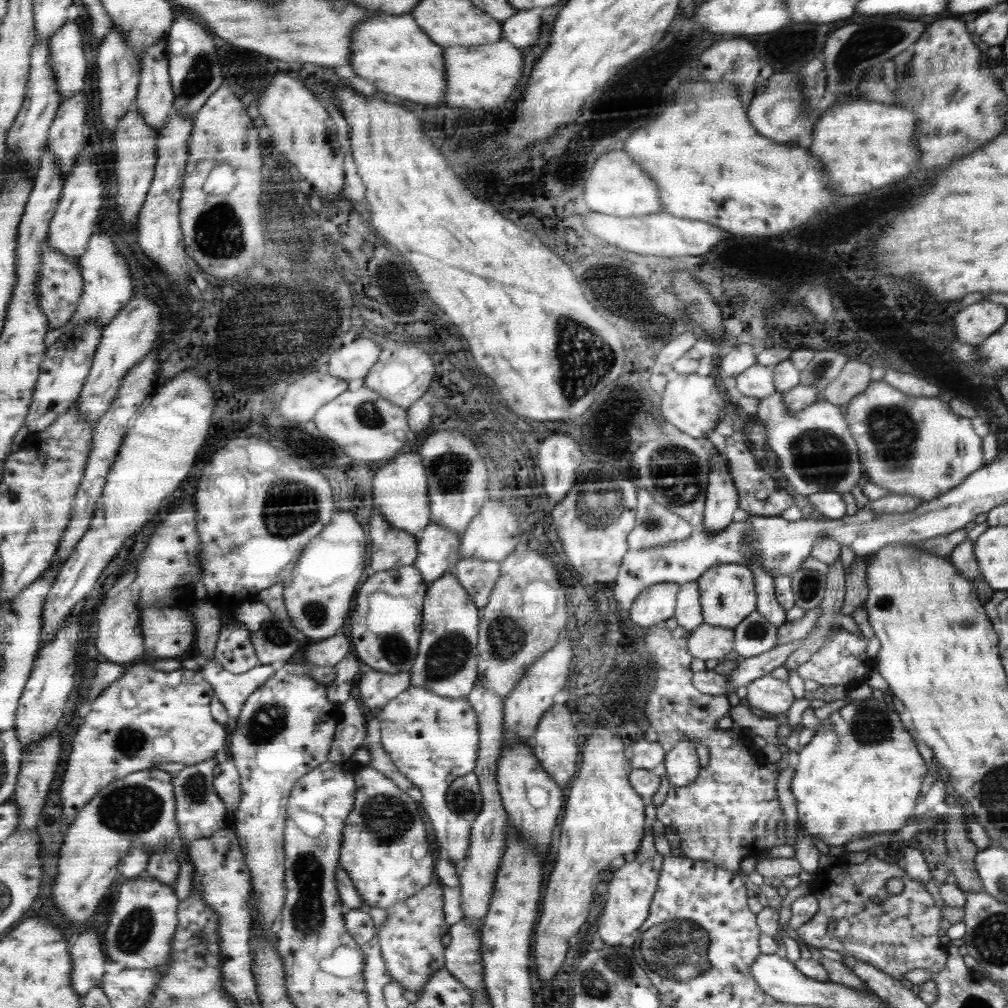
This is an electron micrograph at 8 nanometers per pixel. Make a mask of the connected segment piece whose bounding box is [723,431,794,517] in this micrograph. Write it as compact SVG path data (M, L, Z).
M736 431L731 436L725 438L724 454L728 457L730 472L737 489L738 506L744 512L750 512L752 516L776 516L784 510L789 509L794 504L794 498L776 482L768 476L756 460L756 456L748 450L748 446L742 441L742 433Z

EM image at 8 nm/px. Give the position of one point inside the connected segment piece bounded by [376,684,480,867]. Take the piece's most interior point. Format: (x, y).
(433, 740)

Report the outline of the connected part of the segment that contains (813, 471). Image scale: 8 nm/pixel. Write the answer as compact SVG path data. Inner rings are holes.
M776 392L760 399L755 419L764 425L764 436L768 446L774 450L786 480L796 495L850 492L860 478L858 450L848 420L840 407L819 400L801 412L791 411L785 406L784 394Z

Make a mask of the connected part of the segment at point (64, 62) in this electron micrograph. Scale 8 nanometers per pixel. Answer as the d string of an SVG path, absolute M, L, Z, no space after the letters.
M69 20L52 40L52 66L62 91L62 103L78 96L86 86L88 58L84 48L84 32L78 20Z

